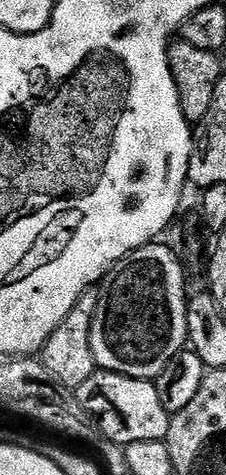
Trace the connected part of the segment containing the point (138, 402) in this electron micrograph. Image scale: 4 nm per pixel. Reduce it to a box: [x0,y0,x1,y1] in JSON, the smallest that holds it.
[74,371,172,447]

